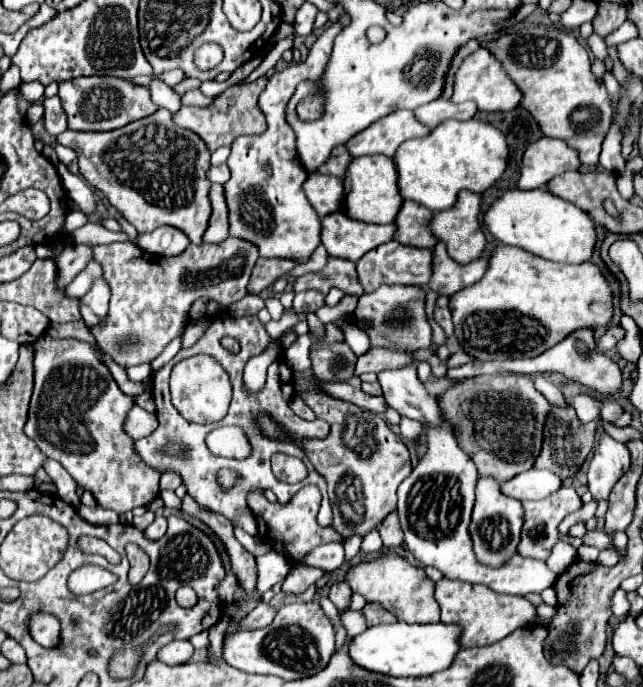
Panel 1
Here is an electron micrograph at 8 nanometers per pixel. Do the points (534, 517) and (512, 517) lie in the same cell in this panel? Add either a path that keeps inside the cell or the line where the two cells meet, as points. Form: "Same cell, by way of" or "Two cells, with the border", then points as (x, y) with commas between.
Two cells, with the border (518, 554), (521, 529), (523, 528), (524, 523), (524, 507), (522, 502)

